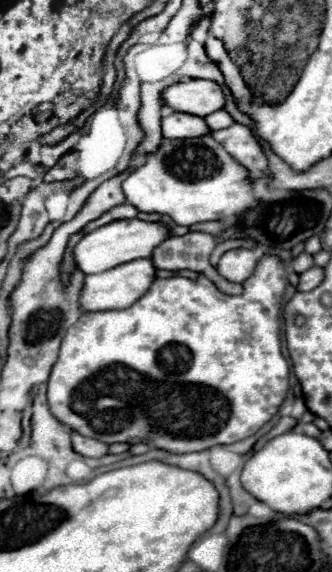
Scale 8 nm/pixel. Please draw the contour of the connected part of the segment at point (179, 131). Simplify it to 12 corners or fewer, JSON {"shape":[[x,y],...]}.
{"shape":[[164,114],[164,138],[192,138],[210,134],[200,116]]}

